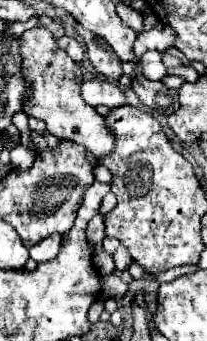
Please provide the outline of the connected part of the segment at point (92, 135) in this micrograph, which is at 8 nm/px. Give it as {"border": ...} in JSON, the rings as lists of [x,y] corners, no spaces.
{"border":[[[48,29],[24,31],[18,37],[20,57],[22,57],[22,75],[28,81],[28,103],[24,103],[24,113],[46,123],[46,131],[58,139],[68,139],[84,145],[94,159],[102,159],[114,151],[116,139],[108,131],[104,117],[96,113],[94,107],[84,103],[80,95],[82,69],[74,63],[54,41]]]}

